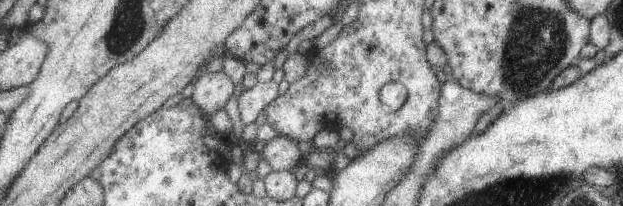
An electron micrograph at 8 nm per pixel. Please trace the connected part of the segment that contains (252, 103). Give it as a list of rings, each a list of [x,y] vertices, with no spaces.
[[[271,80],[265,83],[255,83],[250,89],[243,91],[236,100],[242,124],[254,122],[257,114],[276,98],[281,89],[282,87]]]

